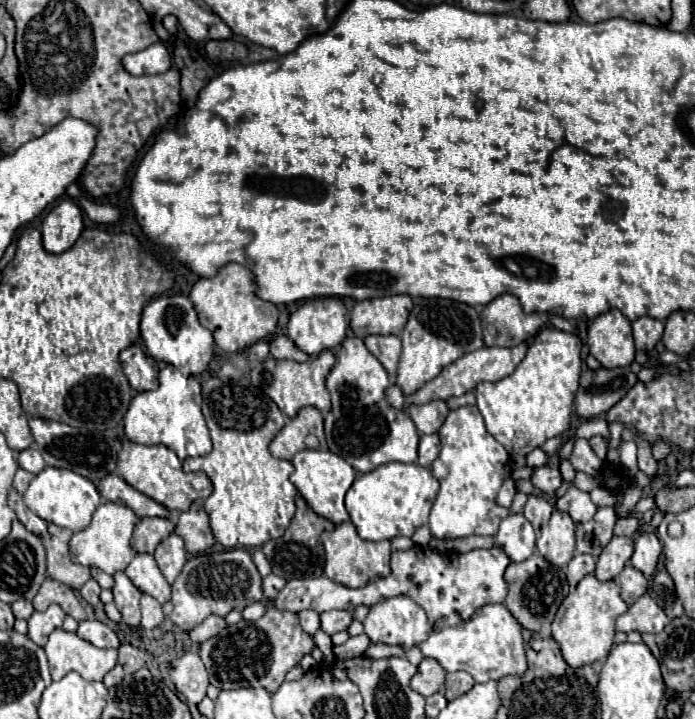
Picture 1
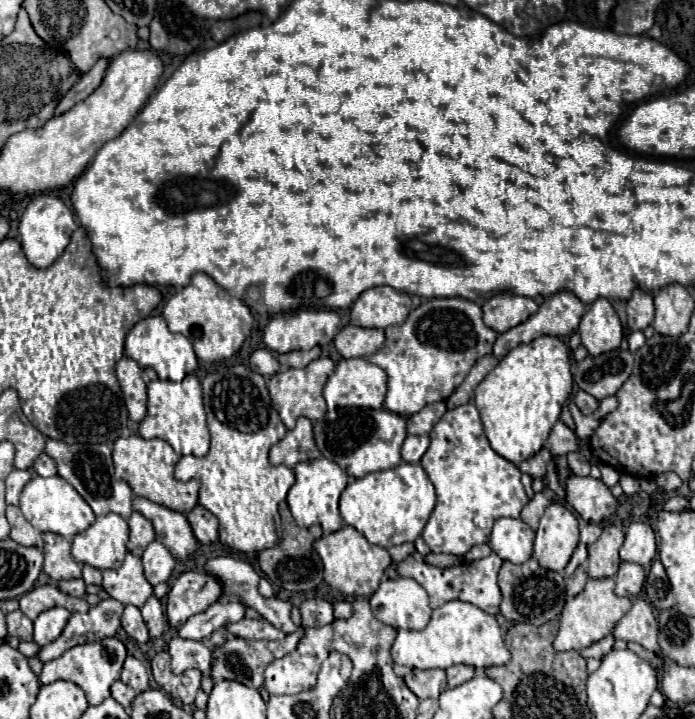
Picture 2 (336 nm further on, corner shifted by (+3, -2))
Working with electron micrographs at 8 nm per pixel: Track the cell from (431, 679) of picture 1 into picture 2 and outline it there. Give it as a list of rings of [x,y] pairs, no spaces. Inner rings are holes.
[[[412,670],[404,676],[406,686],[420,698],[438,698],[446,690],[446,672],[444,670]]]

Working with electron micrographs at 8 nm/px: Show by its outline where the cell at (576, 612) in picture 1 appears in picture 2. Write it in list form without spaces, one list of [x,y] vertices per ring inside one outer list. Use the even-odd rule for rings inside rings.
[[[598,578],[598,580],[588,580],[586,588],[570,598],[562,610],[560,616],[560,630],[554,640],[554,648],[558,652],[568,652],[568,650],[584,650],[590,644],[598,642],[600,638],[608,636],[616,622],[632,608],[630,598],[620,598],[614,594],[614,580],[612,578]]]

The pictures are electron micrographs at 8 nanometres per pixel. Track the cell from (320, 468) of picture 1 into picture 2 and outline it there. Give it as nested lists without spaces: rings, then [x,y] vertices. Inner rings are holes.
[[[316,458],[310,462],[300,462],[294,468],[296,474],[296,482],[288,492],[288,506],[290,512],[296,520],[296,524],[300,524],[302,528],[310,528],[312,524],[320,524],[324,534],[336,532],[342,528],[342,516],[338,512],[338,498],[342,494],[342,490],[348,484],[348,474],[332,460],[328,458]]]

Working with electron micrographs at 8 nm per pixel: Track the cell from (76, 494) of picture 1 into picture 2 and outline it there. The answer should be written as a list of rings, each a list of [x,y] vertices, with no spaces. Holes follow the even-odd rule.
[[[34,476],[20,494],[20,510],[36,530],[62,534],[64,538],[74,538],[78,532],[86,530],[96,518],[86,500],[60,476]]]

